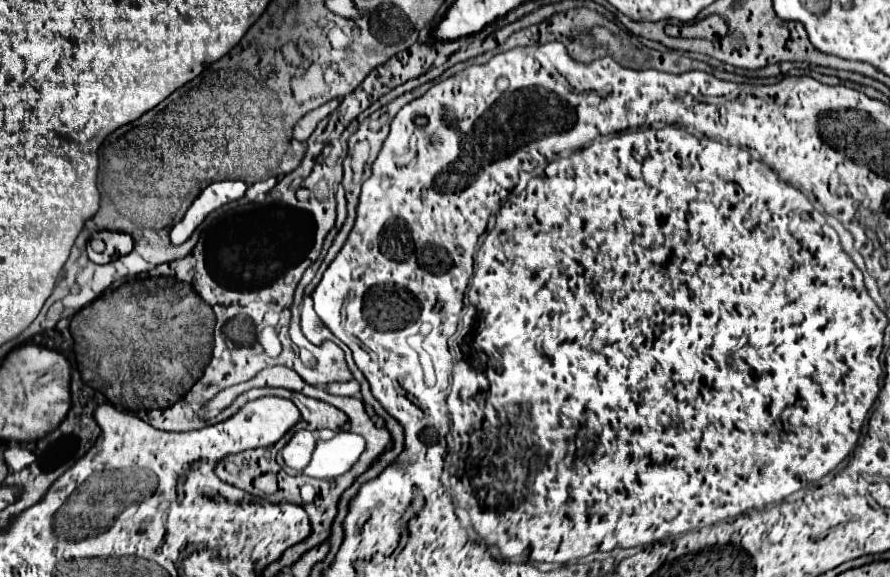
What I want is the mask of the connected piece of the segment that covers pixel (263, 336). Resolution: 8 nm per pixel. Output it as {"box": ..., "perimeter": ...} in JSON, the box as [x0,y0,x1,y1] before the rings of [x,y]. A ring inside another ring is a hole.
{"box":[258,327,280,355],"perimeter":[[[272,327],[262,329],[258,333],[258,341],[260,341],[260,345],[264,347],[264,351],[268,355],[278,355],[280,353],[280,341],[278,341],[278,337],[276,337],[276,333],[274,333]]]}

